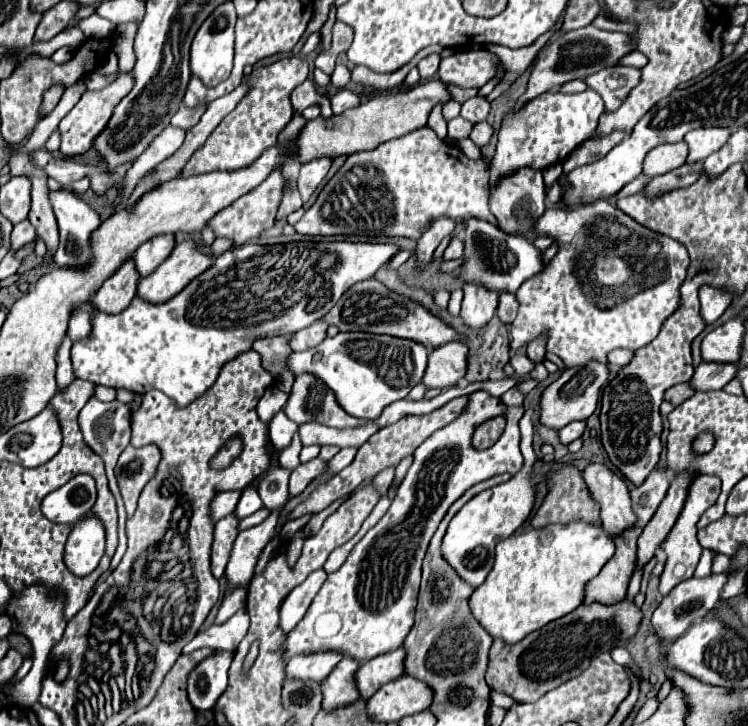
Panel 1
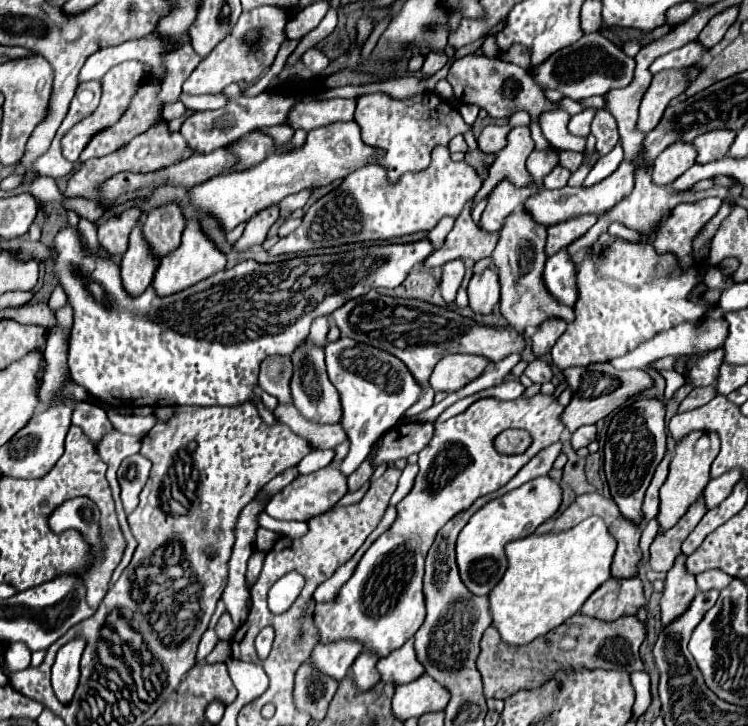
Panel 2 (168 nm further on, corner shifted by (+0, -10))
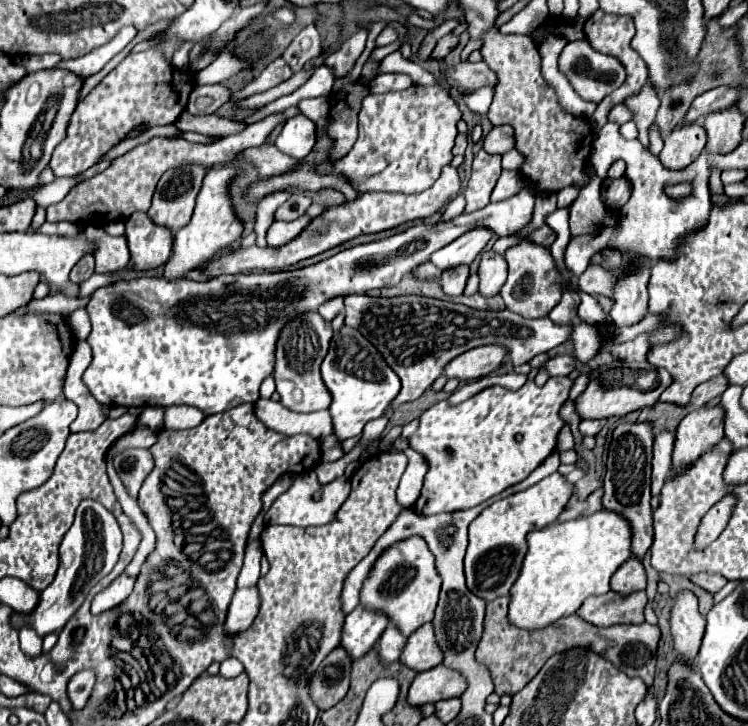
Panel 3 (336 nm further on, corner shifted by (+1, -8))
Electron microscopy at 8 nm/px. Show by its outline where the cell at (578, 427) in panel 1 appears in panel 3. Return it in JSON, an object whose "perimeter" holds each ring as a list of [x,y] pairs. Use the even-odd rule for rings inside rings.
{"perimeter":[[[581,420],[579,424],[579,432],[583,436],[595,436],[603,426],[605,426],[607,420]]]}

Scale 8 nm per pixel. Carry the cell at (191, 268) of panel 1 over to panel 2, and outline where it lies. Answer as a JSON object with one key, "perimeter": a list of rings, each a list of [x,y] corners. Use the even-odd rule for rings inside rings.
{"perimeter":[[[190,222],[182,234],[182,244],[172,254],[162,258],[162,262],[154,274],[154,280],[152,280],[152,288],[156,290],[158,296],[170,296],[170,294],[182,292],[182,290],[194,286],[196,282],[220,272],[224,266],[226,266],[226,256],[216,250],[216,246],[202,234],[202,230],[196,222]]]}

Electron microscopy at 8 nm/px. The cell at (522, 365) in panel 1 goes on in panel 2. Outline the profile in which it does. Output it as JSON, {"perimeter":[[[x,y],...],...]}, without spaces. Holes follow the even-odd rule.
{"perimeter":[[[536,358],[534,362],[530,362],[530,364],[526,366],[524,374],[526,374],[532,382],[536,382],[536,384],[544,384],[544,382],[550,382],[550,380],[552,380],[552,370],[550,370],[548,362],[542,360],[542,358]]]}

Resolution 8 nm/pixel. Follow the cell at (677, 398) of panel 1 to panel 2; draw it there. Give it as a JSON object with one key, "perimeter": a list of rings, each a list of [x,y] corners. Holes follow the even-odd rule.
{"perimeter":[[[706,386],[706,388],[694,388],[680,404],[678,412],[688,412],[688,410],[694,410],[694,408],[700,408],[702,404],[708,404],[712,398],[716,396],[716,390],[714,386]]]}

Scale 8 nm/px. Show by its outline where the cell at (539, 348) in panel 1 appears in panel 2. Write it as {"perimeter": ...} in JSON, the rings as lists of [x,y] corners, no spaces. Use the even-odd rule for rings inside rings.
{"perimeter":[[[552,318],[552,320],[546,320],[542,322],[534,334],[532,334],[532,352],[534,356],[546,356],[550,352],[550,348],[554,346],[554,342],[562,336],[562,330],[566,326],[562,326],[562,320],[558,318]]]}

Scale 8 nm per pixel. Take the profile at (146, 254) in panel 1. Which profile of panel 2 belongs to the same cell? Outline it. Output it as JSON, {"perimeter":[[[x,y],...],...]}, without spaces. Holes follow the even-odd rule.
{"perimeter":[[[168,202],[148,212],[144,222],[144,240],[148,242],[152,254],[158,260],[162,260],[180,246],[182,230],[184,230],[182,210],[176,202]]]}

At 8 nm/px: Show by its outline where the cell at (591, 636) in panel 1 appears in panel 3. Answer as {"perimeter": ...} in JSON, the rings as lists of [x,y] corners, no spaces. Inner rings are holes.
{"perimeter":[[[509,596],[495,598],[487,602],[485,622],[483,622],[483,636],[477,646],[477,662],[485,664],[491,672],[495,682],[495,692],[501,694],[515,694],[519,692],[539,670],[541,666],[557,652],[565,652],[575,646],[587,646],[599,656],[605,656],[615,668],[629,676],[641,678],[647,686],[655,680],[655,664],[657,664],[657,644],[661,638],[659,626],[651,626],[647,622],[639,626],[631,624],[617,624],[613,628],[597,628],[579,616],[571,616],[565,620],[557,620],[557,624],[549,624],[549,628],[527,632],[523,628],[513,626],[507,620]]]}

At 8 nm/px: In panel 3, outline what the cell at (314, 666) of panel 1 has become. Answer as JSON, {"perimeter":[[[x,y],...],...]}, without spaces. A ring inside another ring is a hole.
{"perimeter":[[[357,606],[351,614],[347,614],[341,646],[349,652],[353,660],[357,660],[375,646],[387,624],[389,618],[385,616],[385,612]]]}

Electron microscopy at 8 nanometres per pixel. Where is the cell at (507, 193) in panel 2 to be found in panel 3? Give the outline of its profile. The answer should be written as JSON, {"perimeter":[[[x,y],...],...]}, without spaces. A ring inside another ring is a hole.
{"perimeter":[[[475,228],[473,232],[467,232],[465,236],[459,236],[445,248],[437,250],[431,256],[431,262],[443,272],[449,268],[457,268],[461,264],[471,264],[477,254],[485,248],[485,244],[491,240],[491,232],[485,228]]]}

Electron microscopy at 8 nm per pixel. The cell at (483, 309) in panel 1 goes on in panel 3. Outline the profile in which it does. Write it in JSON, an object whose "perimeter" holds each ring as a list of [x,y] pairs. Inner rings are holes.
{"perimeter":[[[485,252],[479,266],[479,292],[483,296],[495,296],[507,280],[507,262],[501,254]]]}

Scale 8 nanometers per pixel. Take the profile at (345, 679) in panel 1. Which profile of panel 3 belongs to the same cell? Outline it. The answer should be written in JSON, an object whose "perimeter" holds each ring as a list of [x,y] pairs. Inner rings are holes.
{"perimeter":[[[389,624],[387,630],[383,632],[383,636],[379,638],[379,658],[381,658],[381,662],[391,664],[391,662],[399,660],[405,644],[407,644],[407,636],[403,636],[397,626]]]}

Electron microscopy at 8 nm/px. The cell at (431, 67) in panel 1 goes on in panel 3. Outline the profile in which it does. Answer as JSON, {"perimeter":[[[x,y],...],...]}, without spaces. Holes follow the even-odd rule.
{"perimeter":[[[445,34],[439,42],[437,42],[437,46],[435,46],[435,50],[433,50],[433,58],[445,58],[455,46],[459,44],[459,36],[457,34]]]}

